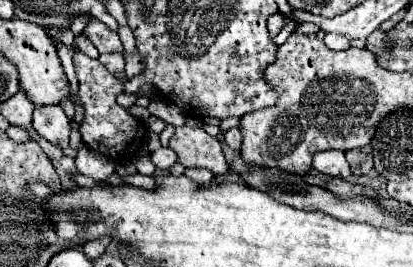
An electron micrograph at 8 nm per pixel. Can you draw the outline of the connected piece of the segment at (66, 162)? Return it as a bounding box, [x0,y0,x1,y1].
[27,127,77,189]

